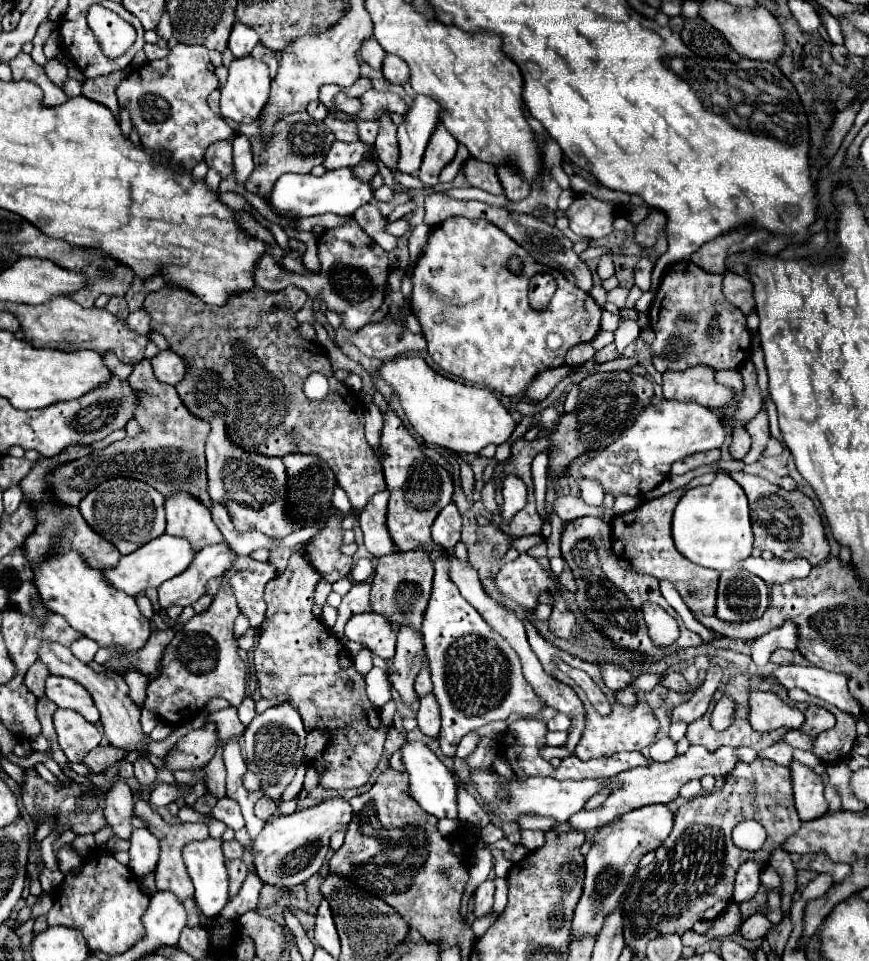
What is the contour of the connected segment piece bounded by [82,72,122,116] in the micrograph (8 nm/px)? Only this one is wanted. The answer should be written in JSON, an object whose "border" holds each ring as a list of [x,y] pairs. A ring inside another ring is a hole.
{"border":[[[112,72],[108,76],[98,76],[98,78],[88,78],[84,80],[82,94],[86,98],[92,98],[106,108],[110,108],[116,116],[120,114],[120,106],[116,100],[116,86],[122,82],[122,72]]]}

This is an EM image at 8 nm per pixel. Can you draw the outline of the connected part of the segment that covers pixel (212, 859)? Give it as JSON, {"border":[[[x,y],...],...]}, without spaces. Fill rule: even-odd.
{"border":[[[206,838],[202,842],[190,842],[188,846],[184,846],[182,856],[184,856],[184,864],[188,868],[188,874],[194,882],[194,888],[196,888],[194,900],[196,900],[200,912],[206,918],[218,916],[228,900],[228,872],[226,872],[224,856],[222,856],[222,840]]]}

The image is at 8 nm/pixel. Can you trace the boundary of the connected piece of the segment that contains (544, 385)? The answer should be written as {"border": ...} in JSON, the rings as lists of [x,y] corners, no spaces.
{"border":[[[560,366],[560,368],[554,368],[554,370],[546,370],[542,374],[538,374],[530,388],[528,388],[528,398],[534,400],[534,402],[542,402],[554,388],[560,380],[564,380],[566,376],[570,376],[574,372],[572,366]]]}

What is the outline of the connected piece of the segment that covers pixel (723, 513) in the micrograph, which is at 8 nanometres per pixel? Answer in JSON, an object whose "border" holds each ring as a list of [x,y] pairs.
{"border":[[[718,472],[712,484],[692,488],[680,498],[674,510],[672,536],[678,552],[690,562],[712,570],[734,568],[750,556],[754,544],[746,494],[732,482],[728,472]]]}

